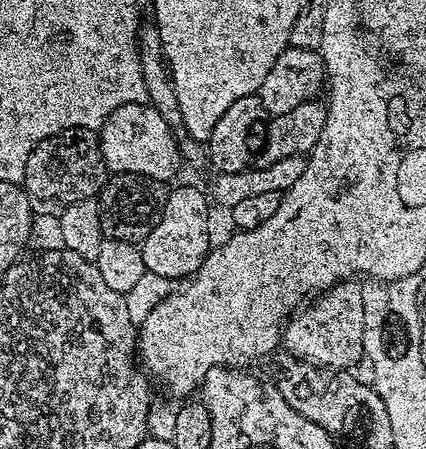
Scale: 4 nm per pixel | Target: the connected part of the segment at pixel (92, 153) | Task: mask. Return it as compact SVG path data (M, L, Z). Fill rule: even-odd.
M72 127L49 135L34 145L27 157L23 186L34 213L57 217L67 205L75 205L75 201L96 199L106 178L107 168L98 136L85 127Z

